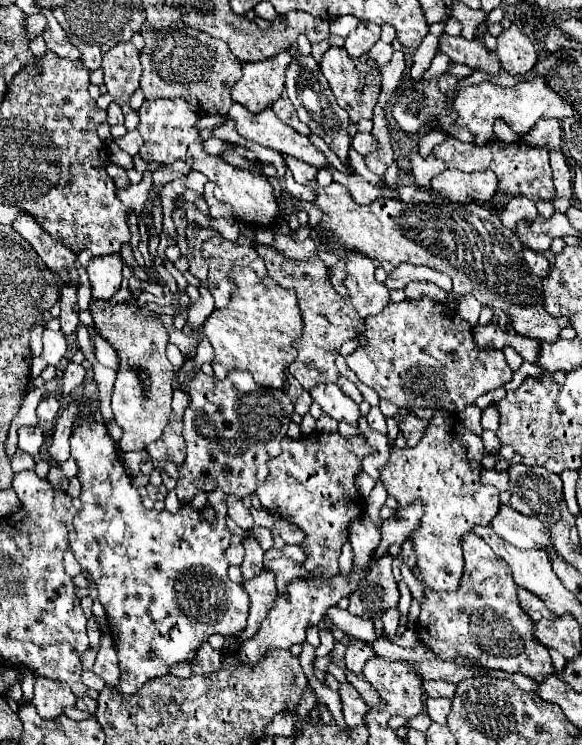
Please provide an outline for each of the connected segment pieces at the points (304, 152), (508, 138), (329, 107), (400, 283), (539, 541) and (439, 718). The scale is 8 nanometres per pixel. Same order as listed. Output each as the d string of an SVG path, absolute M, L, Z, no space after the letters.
M232 103L228 117L234 119L236 131L248 141L256 141L264 147L282 151L282 153L296 157L296 159L300 159L308 165L314 165L314 167L328 165L326 157L308 141L308 137L296 133L292 127L282 123L274 115L272 109L262 111L258 115L252 115L246 107Z
M497 120L494 124L494 132L499 141L514 143L519 140L518 135L502 120Z
M300 55L298 59L292 59L290 67L286 69L286 95L290 97L292 105L296 107L296 113L302 123L310 127L310 131L326 141L326 145L340 157L342 163L348 163L348 149L352 143L350 133L346 131L350 125L348 113L338 107L336 97L332 95L326 77L322 75L318 63L312 55Z
M402 263L400 267L396 267L394 271L388 273L384 285L388 289L404 289L410 281L432 281L438 287L442 287L444 291L450 293L450 277L446 277L440 271L434 271L430 267L414 267L414 265L406 265Z
M502 505L492 519L492 529L518 549L542 549L558 553L550 541L550 529L546 529L538 517L524 517L510 505Z
M426 699L426 713L430 715L432 721L440 723L440 725L446 725L446 717L450 713L450 707L452 707L452 701L450 699Z

